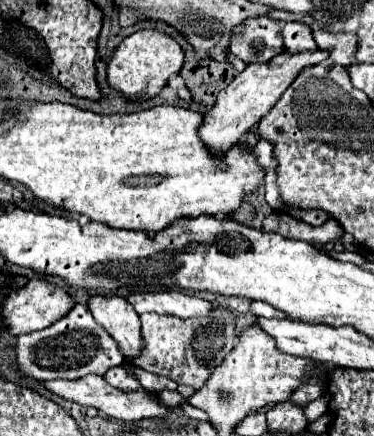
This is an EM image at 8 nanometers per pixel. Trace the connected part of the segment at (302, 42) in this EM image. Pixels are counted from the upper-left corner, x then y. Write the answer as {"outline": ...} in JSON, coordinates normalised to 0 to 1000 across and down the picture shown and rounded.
{"outline":[[[781,48],[759,53],[754,62],[754,85],[759,85],[759,108],[765,122],[807,122],[807,117],[850,117],[850,103],[834,85],[834,71],[818,53]]]}

